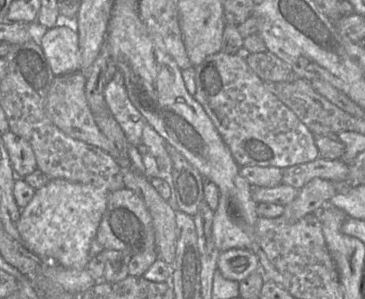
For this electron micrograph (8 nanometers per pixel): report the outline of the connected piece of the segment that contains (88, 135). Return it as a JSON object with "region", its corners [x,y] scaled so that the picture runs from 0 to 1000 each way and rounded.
{"region":[[[222,237],[151,254],[126,328],[126,375],[140,405],[186,455],[271,492],[301,515],[304,478],[263,415],[236,331],[236,271],[236,247]]]}

